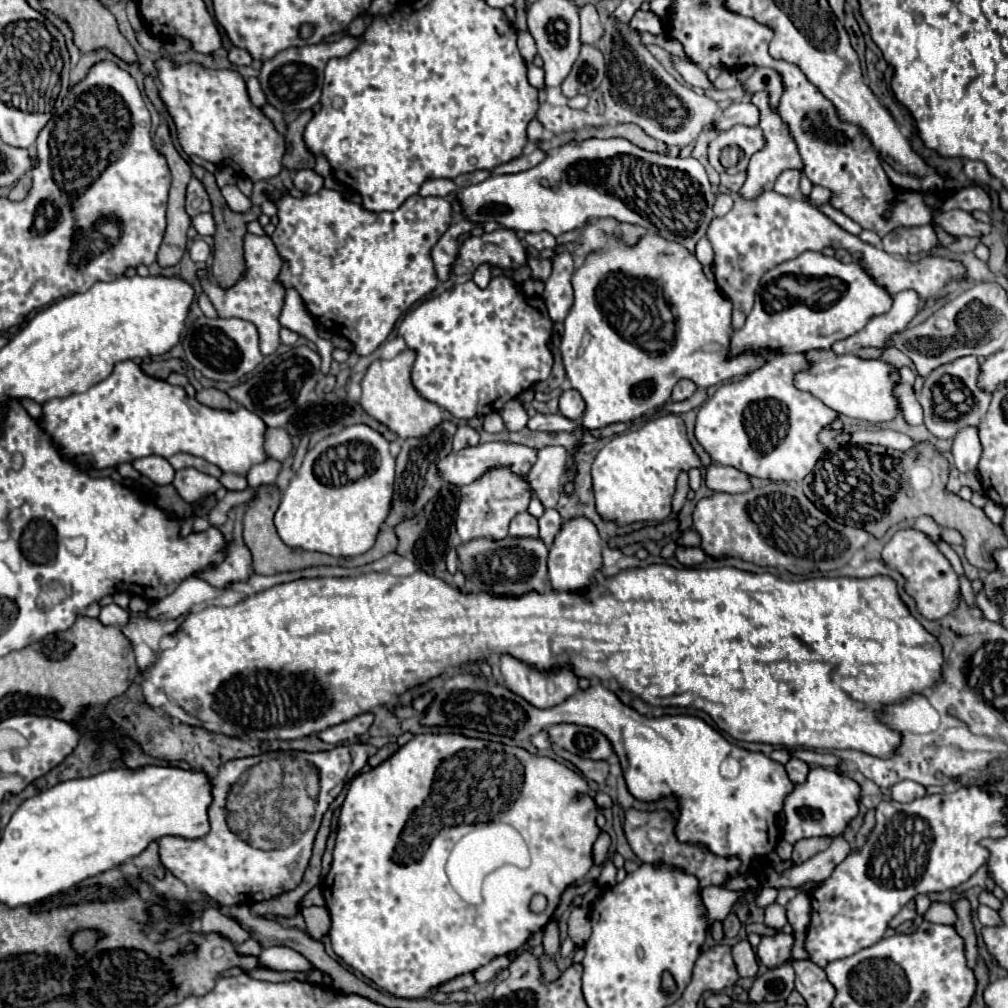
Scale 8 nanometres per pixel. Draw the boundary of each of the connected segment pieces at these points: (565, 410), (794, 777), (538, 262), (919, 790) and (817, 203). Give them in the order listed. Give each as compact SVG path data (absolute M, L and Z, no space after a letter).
M570 389L570 391L564 391L562 397L560 397L560 413L568 419L582 419L584 415L584 399L580 397L580 393L576 393L576 389Z
M790 759L786 763L786 771L788 771L788 777L794 785L802 785L810 773L810 767L808 767L808 763L804 763L800 759Z
M530 255L530 259L528 259L528 267L530 267L530 271L532 271L532 279L536 279L536 281L542 281L542 283L546 283L546 279L550 277L550 271L552 271L552 267L550 267L550 261L546 261L546 259L536 259L534 255Z
M900 781L900 783L890 787L890 795L898 803L914 801L918 797L924 797L924 793L926 793L926 789L920 783L916 783L916 781Z
M814 186L809 197L809 204L813 207L819 208L820 206L828 203L831 198L831 191L822 186Z

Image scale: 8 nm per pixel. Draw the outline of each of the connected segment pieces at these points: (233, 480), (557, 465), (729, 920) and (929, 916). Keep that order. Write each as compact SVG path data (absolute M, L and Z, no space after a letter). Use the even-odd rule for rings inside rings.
M224 473L220 477L220 483L224 489L228 491L244 491L248 487L248 481L246 477L240 477L240 475L234 475L234 473Z
M542 447L538 451L538 461L528 473L528 485L540 503L556 507L560 497L560 487L564 481L564 471L568 463L568 453L564 447Z
M728 915L722 921L722 925L724 925L724 937L728 937L728 939L734 939L740 933L740 929L742 929L742 923L738 921L736 915Z
M932 901L928 913L924 913L924 919L932 921L932 923L948 923L948 925L952 925L956 921L956 913L954 913L950 903Z

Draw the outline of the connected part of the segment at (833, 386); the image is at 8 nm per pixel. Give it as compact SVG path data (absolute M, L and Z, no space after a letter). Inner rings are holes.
M808 351L806 357L812 361L812 367L804 373L796 373L794 385L802 391L810 391L830 409L868 423L886 423L900 415L900 403L896 401L894 387L900 377L896 377L896 367L876 359L864 361L852 355L834 355L832 351Z

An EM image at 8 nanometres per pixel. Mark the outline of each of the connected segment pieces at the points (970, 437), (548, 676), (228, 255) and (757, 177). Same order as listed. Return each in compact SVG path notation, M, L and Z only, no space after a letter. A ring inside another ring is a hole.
M964 427L954 437L952 455L954 455L956 469L960 473L968 473L968 471L978 469L978 461L980 461L980 455L982 455L982 445L980 445L980 439L978 439L978 429L976 427Z
M502 655L500 671L506 689L524 697L530 705L538 709L560 705L578 691L578 677L572 673L572 667L568 665L560 667L558 671L538 673L524 665L522 661L510 655Z
M178 149L178 151L180 151L180 155L188 161L188 165L192 167L194 177L196 177L196 179L200 179L200 181L204 181L204 187L208 189L208 197L210 197L210 201L212 201L212 215L214 215L214 221L216 221L212 277L214 277L214 279L216 279L222 287L230 287L230 285L234 285L234 283L242 277L242 273L244 273L242 237L246 235L246 223L248 223L248 221L252 221L252 219L258 219L258 215L262 213L262 211L260 211L260 205L254 205L254 207L252 207L250 211L246 211L246 213L234 213L234 211L230 211L230 209L228 209L228 205L226 205L226 201L224 201L224 199L222 199L222 195L220 195L220 189L218 189L218 185L216 185L216 181L214 181L214 175L212 175L212 173L208 173L206 169L202 169L202 167L194 165L194 163L190 161L190 157L188 157L182 149ZM234 241L236 241L236 259L234 259Z
M756 93L752 95L752 103L760 109L762 113L762 119L760 119L760 129L764 131L764 137L766 137L766 147L762 151L758 151L752 159L750 159L750 165L748 165L748 177L746 177L746 183L740 187L740 191L736 193L730 193L730 195L738 195L738 197L760 197L760 193L764 193L766 189L772 187L772 183L776 181L776 177L784 171L784 169L802 169L802 159L798 155L798 149L796 149L796 143L792 141L786 125L782 123L780 115L778 113L772 113L770 107L768 107L768 93Z

